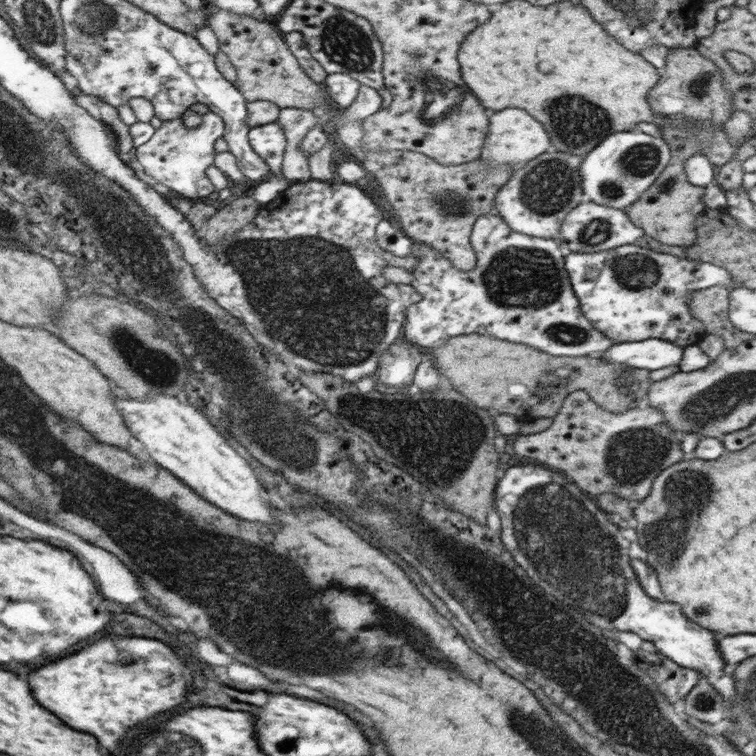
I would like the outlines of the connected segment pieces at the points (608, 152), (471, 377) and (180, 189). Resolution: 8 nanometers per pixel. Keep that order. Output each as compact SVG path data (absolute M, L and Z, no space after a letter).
M638 129L610 134L584 156L580 164L584 197L610 208L626 210L642 198L642 193L656 181L668 163L671 163L670 145L663 138L655 138Z
M478 333L462 338L450 338L446 346L434 346L425 349L434 354L438 370L448 378L454 389L464 394L476 407L488 410L490 415L510 414L514 418L550 418L559 414L567 395L572 391L585 390L592 400L607 411L622 413L622 411L638 407L645 403L652 381L648 377L648 369L637 369L628 365L608 363L598 355L581 357L555 357L554 355L536 350L530 345L500 340L496 337L480 336Z
M210 111L201 115L201 118L201 126L197 129L188 129L184 124L184 116L163 121L162 127L155 130L148 142L136 147L136 160L142 164L146 174L168 186L172 193L193 200L206 197L215 191L206 169L214 165L214 142L225 137L222 117Z

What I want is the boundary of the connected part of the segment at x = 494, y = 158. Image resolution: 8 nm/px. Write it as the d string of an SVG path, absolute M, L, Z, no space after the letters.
M506 108L506 110L500 110L496 114L492 112L490 115L489 130L478 159L488 160L488 167L502 163L516 166L520 162L528 162L528 160L544 154L550 146L552 146L550 138L538 120L534 120L526 110Z

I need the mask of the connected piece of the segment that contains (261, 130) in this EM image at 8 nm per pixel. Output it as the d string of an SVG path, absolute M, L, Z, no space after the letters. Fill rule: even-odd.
M270 123L258 126L249 131L250 146L259 154L268 166L271 173L283 178L283 159L286 152L286 134L280 123Z

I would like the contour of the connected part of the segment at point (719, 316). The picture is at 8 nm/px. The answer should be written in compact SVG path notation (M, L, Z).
M723 286L710 287L693 294L689 302L694 318L702 321L702 326L709 334L721 335L725 346L736 347L749 338L727 319L727 307L730 306L729 289Z

